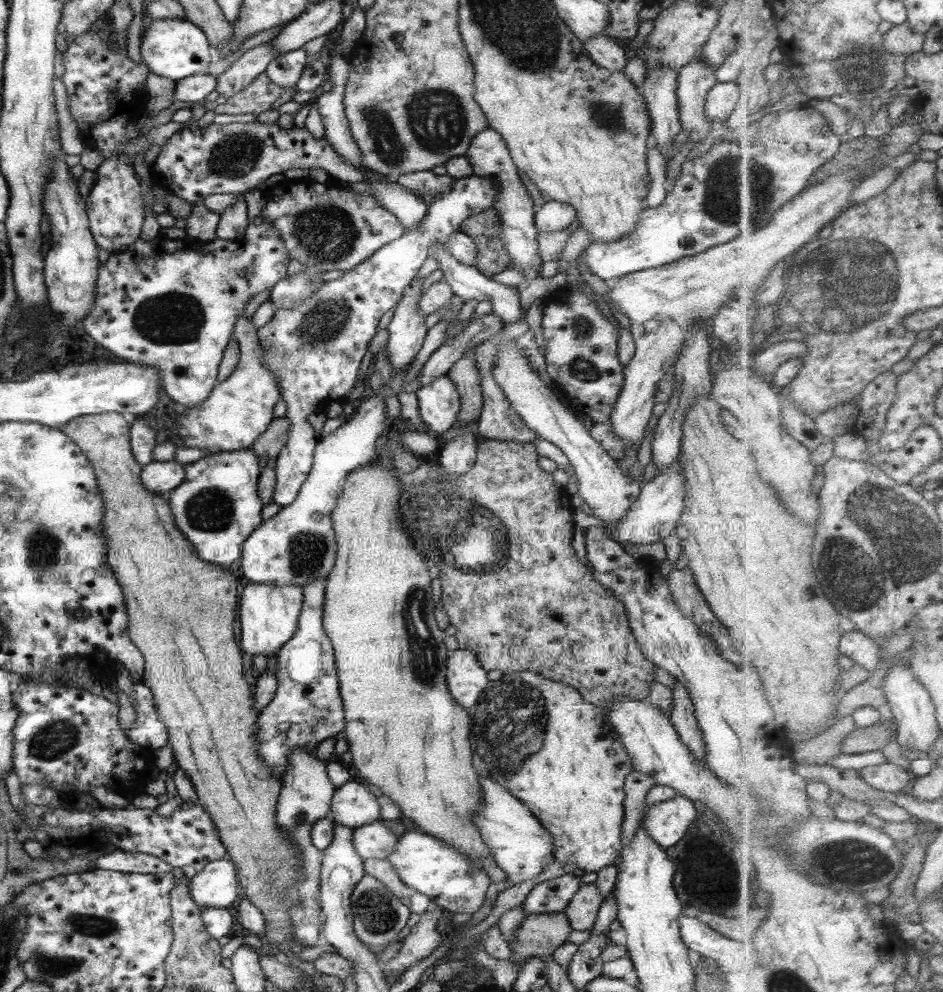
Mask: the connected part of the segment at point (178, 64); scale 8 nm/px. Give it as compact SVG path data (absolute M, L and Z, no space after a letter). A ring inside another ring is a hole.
M179 18L152 19L141 39L141 55L146 67L158 77L174 82L208 73L208 65L213 61L211 47L206 34L197 24Z

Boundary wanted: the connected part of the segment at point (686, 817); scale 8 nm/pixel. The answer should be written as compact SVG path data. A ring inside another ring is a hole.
M676 794L674 798L647 807L642 825L655 844L667 849L686 836L698 813L692 800Z

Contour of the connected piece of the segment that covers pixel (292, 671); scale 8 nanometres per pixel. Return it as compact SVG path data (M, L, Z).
M312 580L312 584L301 586L304 601L298 630L277 652L278 687L274 698L260 711L257 720L258 754L270 765L273 775L280 782L287 769L288 753L294 749L314 753L318 744L326 738L336 737L346 724L335 654L322 622L324 580Z

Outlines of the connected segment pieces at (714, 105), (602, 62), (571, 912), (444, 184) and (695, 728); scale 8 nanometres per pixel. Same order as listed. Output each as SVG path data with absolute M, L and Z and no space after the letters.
M717 82L710 88L706 101L704 101L704 114L712 122L726 121L734 110L736 110L738 100L741 98L742 91L733 82Z
M598 34L588 40L582 40L583 47L589 57L598 66L608 71L624 70L631 57L631 52L626 47L620 46L617 40L606 35Z
M581 883L563 910L574 930L593 930L599 908L603 903L602 897L595 883Z
M427 170L401 174L395 181L414 194L438 196L451 189L454 178L448 174L438 175L432 170Z
M675 680L675 684L672 685L672 710L669 714L670 722L679 734L680 740L689 747L695 759L704 760L704 765L707 766L702 731L694 716L693 706L694 704L686 688Z

